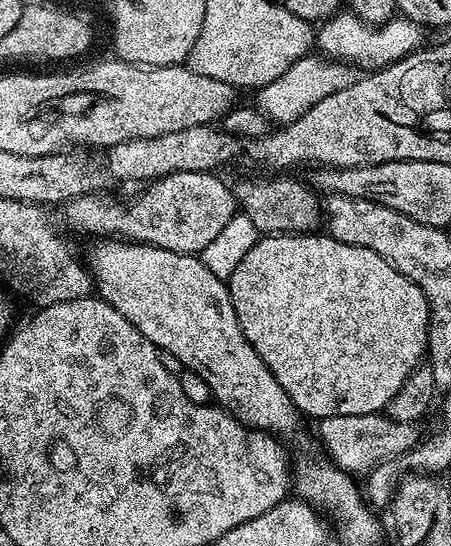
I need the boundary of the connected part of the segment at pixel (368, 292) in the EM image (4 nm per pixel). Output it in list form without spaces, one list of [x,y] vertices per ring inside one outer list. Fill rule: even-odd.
[[[319,232],[263,236],[241,260],[241,264],[238,264],[236,271],[229,279],[229,289],[233,308],[237,312],[241,328],[245,332],[245,340],[249,340],[249,344],[253,344],[257,356],[261,356],[261,360],[265,360],[269,372],[273,372],[277,384],[281,384],[281,388],[285,388],[289,400],[300,415],[307,417],[308,414],[312,420],[329,416],[365,416],[386,411],[389,400],[393,400],[393,396],[397,396],[397,392],[401,392],[401,384],[405,384],[405,380],[409,380],[411,373],[424,361],[427,354],[427,333],[431,327],[431,313],[421,288],[417,288],[417,284],[413,284],[413,280],[401,276],[401,272],[397,272],[397,268],[393,268],[393,264],[389,264],[384,258],[377,256],[377,252],[373,252],[369,248],[341,244],[336,238],[324,236]]]

